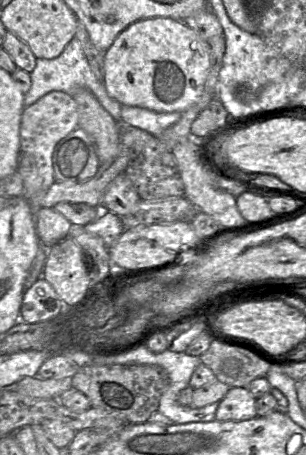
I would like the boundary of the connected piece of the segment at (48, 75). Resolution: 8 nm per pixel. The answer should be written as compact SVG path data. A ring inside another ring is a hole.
M75 37L68 43L63 52L54 59L36 59L35 68L30 72L31 87L24 95L24 106L30 106L39 98L52 91L63 91L73 94L78 89L86 88L98 99L102 107L118 122L123 105L111 98L103 82L92 72L81 45Z

